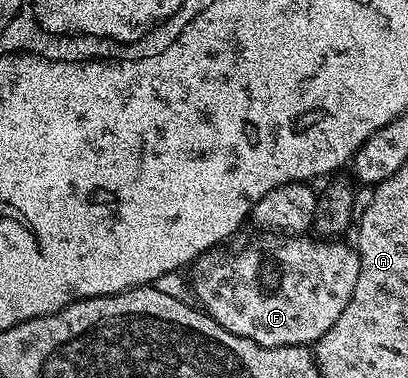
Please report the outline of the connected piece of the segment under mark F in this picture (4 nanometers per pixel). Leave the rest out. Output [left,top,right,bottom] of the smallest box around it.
[192,234,360,346]

